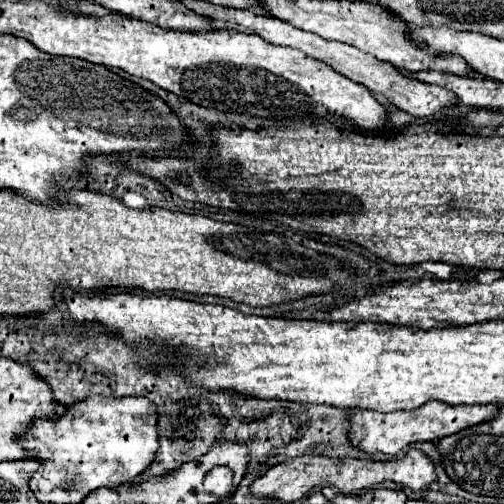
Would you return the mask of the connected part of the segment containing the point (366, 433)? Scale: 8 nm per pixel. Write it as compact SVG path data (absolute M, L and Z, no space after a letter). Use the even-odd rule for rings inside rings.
M429 400L425 402L421 408L417 410L409 410L409 412L389 412L389 414L381 414L381 412L367 412L367 410L355 410L349 414L349 430L347 430L347 438L349 442L367 452L383 452L383 454L397 454L399 450L403 450L405 446L413 444L413 442L437 442L443 436L451 436L463 428L469 428L471 424L479 424L479 420L487 420L487 416L495 416L499 404L487 404L487 406L479 406L479 404L471 404L471 406L449 406L445 402L439 400Z

